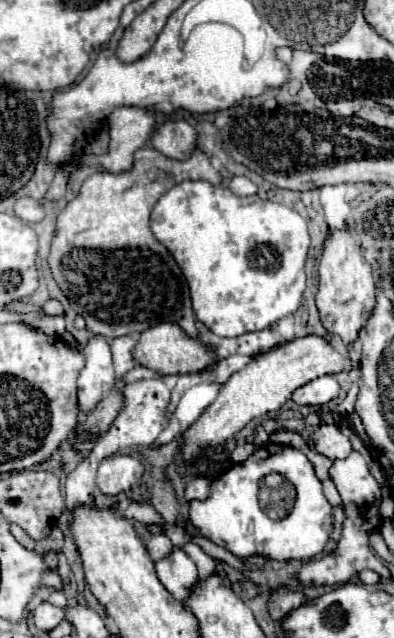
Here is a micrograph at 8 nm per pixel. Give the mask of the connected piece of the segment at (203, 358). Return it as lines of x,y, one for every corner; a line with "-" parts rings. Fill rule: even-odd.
170,322
158,324
150,330
144,330
132,350
132,358
136,364
142,364
150,370
156,370
158,374
196,374
210,366
212,352
198,340
192,340
180,326
174,326

